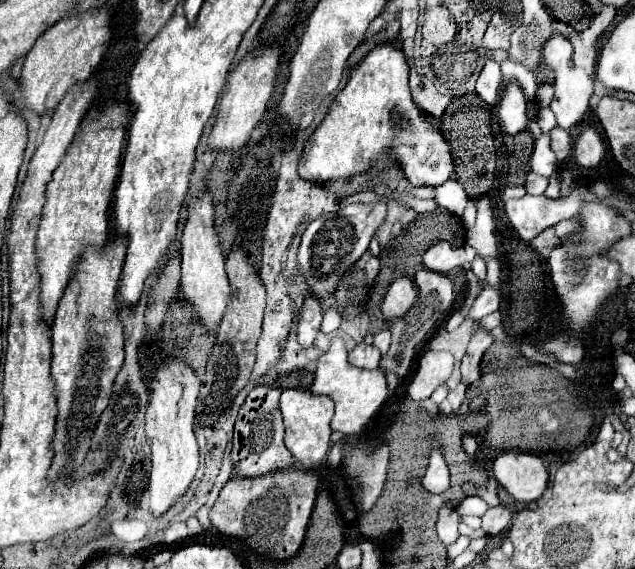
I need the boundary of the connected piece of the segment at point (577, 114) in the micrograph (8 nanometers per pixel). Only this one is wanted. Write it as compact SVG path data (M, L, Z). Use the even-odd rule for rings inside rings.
M566 67L556 75L552 111L558 127L570 129L590 109L590 97L594 93L594 79L580 67Z

